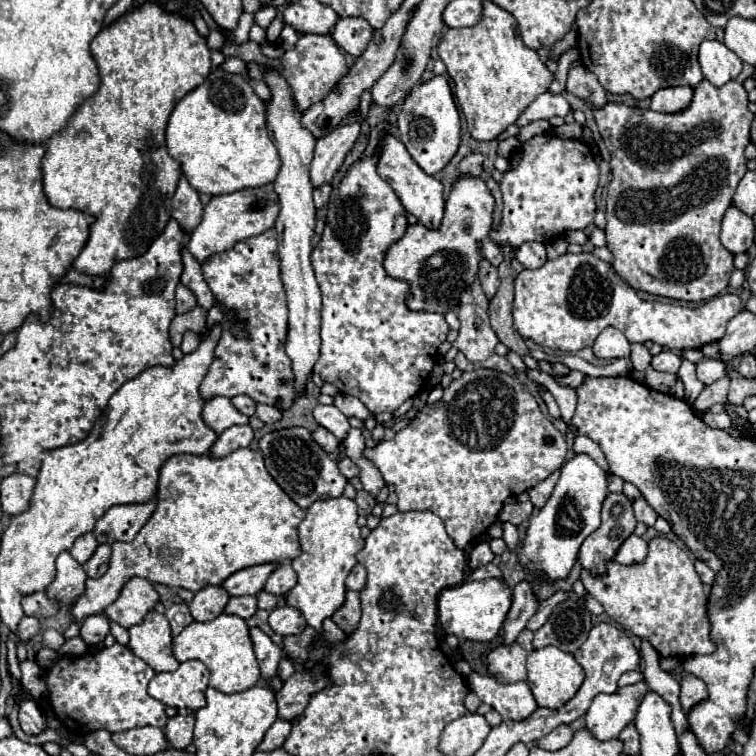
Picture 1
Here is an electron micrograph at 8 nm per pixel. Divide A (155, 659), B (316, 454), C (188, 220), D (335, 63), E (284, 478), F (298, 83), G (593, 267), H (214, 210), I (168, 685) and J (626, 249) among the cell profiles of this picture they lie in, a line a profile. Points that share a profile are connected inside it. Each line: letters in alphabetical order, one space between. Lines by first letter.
A
B E
C
D F
G
H
I
J

